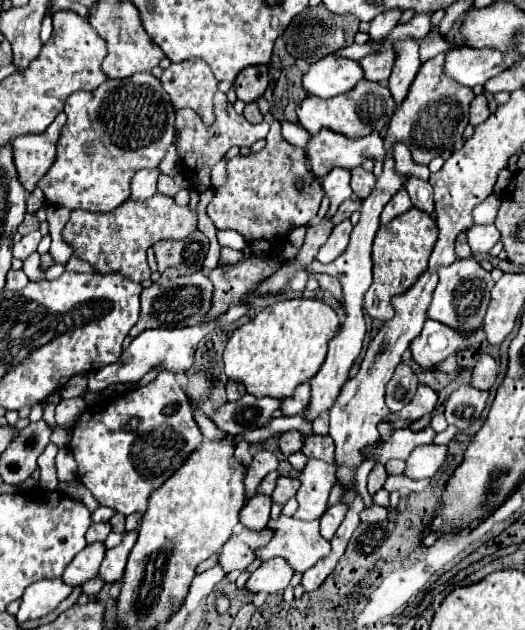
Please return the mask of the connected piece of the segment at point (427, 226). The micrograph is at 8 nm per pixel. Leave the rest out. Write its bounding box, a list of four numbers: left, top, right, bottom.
[364,208,438,322]

